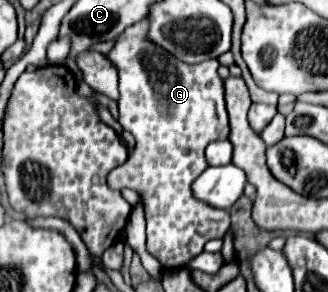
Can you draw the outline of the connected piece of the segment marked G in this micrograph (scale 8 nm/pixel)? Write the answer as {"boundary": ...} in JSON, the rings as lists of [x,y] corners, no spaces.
{"boundary":[[[143,18],[139,24],[133,24],[129,28],[129,32],[123,32],[121,36],[117,36],[115,38],[115,46],[107,54],[107,58],[111,60],[113,66],[117,66],[117,72],[119,72],[119,94],[121,94],[119,96],[119,124],[123,126],[123,130],[129,130],[135,136],[135,140],[137,140],[137,144],[135,144],[133,152],[129,154],[127,162],[121,164],[119,168],[111,170],[111,174],[109,174],[109,186],[115,188],[115,190],[121,190],[121,188],[127,186],[127,188],[133,188],[133,190],[137,190],[137,192],[143,194],[143,200],[145,200],[145,220],[147,220],[147,252],[151,256],[155,256],[163,264],[163,268],[181,268],[193,256],[201,254],[203,252],[203,246],[209,240],[223,238],[225,232],[227,232],[227,228],[229,228],[229,212],[227,210],[213,208],[213,206],[197,200],[193,196],[193,190],[191,190],[191,184],[195,182],[195,178],[209,166],[207,160],[205,160],[205,148],[207,148],[207,144],[213,142],[213,140],[223,140],[223,138],[229,136],[229,122],[227,122],[227,110],[225,110],[225,88],[223,88],[223,80],[217,74],[219,62],[217,60],[205,60],[201,64],[185,64],[185,62],[177,60],[173,54],[165,52],[165,48],[161,48],[161,46],[157,46],[157,44],[153,44],[149,40],[149,20],[147,18]]]}

